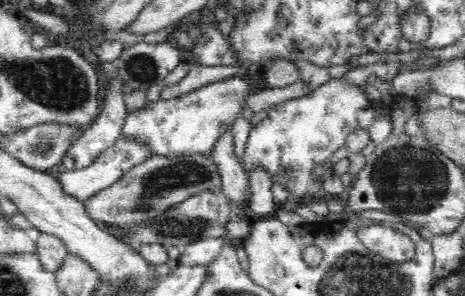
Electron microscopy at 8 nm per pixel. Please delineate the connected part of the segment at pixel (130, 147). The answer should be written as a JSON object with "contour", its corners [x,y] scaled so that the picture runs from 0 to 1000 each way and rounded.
{"contour":[[[262,453],[241,497],[222,510],[219,524],[189,564],[163,571],[163,578],[133,574],[129,625],[133,622],[131,632],[142,655],[181,686],[202,655],[241,632],[245,618],[254,618],[262,595],[271,591],[275,578],[284,578],[290,557],[318,544],[327,527],[335,527],[335,520],[325,510],[325,497],[316,483],[297,480],[297,470],[271,466],[271,456]]]}

